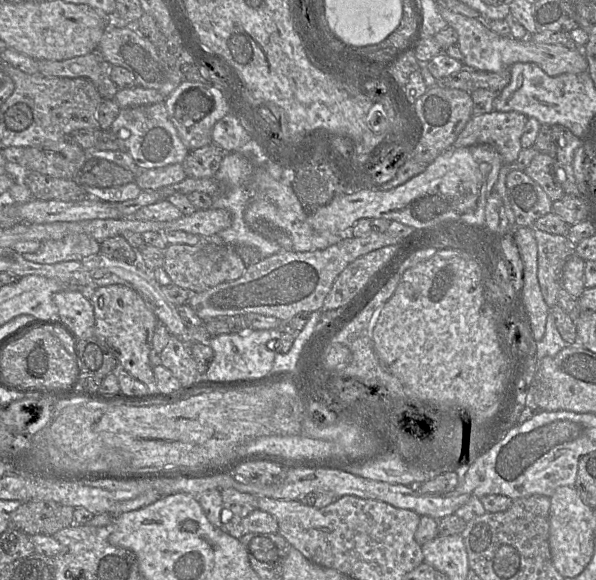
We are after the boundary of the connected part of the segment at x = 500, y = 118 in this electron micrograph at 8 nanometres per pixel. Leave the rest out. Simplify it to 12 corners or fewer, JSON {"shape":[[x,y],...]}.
{"shape":[[473,115],[453,147],[491,145],[502,165],[516,162],[528,117]]}

